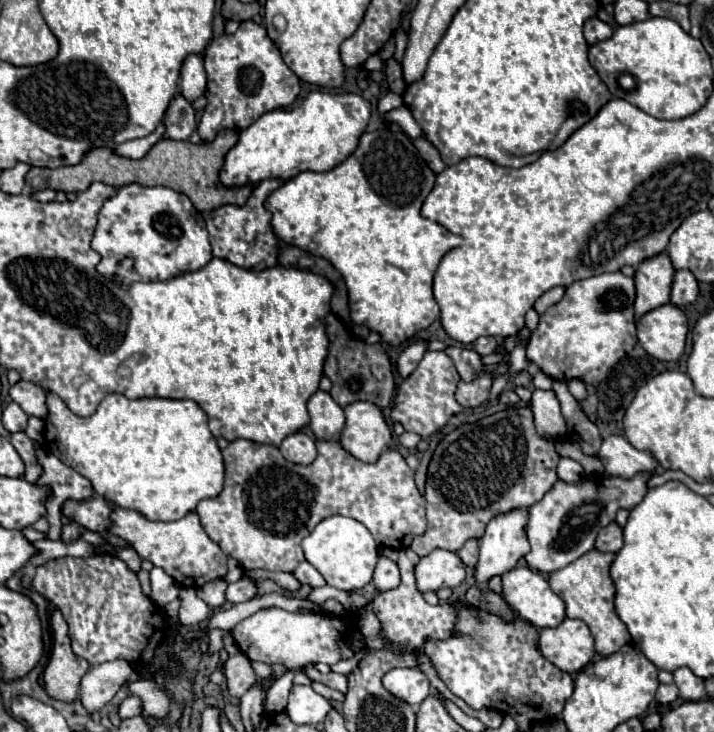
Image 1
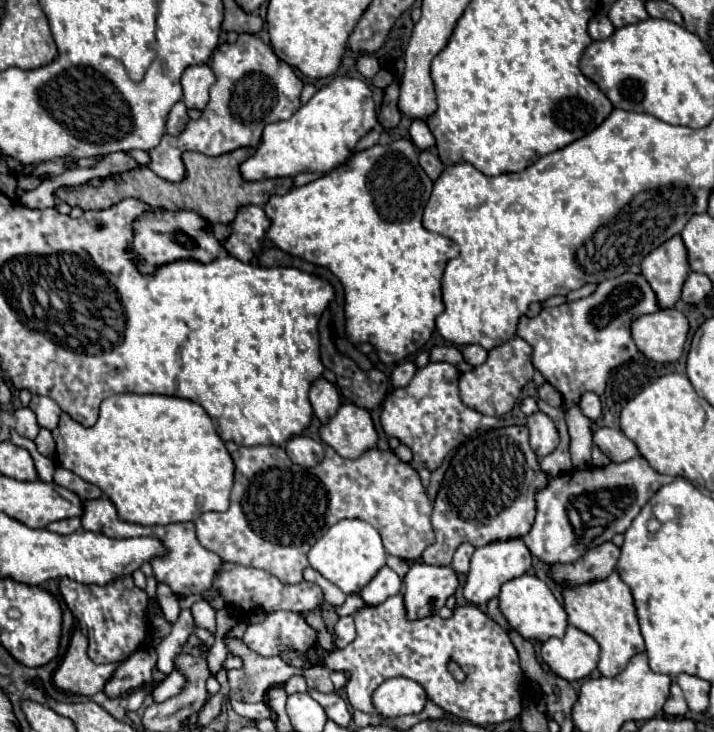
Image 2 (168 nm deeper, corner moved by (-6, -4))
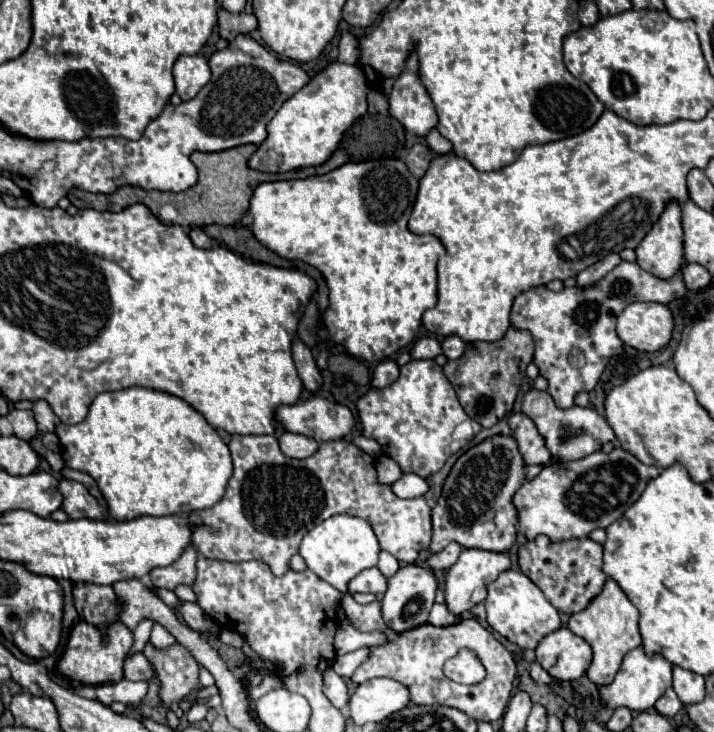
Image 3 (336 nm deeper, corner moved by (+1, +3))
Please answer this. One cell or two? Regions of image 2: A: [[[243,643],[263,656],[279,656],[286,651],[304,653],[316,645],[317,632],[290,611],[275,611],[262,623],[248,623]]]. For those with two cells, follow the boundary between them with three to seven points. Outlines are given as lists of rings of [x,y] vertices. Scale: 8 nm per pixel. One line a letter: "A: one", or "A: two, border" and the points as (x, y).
A: one

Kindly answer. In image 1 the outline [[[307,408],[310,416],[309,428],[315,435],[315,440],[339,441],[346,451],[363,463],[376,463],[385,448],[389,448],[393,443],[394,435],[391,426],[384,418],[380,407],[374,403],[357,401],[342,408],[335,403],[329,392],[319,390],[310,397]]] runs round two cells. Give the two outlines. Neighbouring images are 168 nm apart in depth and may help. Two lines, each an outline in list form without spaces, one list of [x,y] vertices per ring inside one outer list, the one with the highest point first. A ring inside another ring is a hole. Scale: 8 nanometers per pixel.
[[[316,391],[310,397],[308,404],[310,416],[309,428],[315,440],[339,441],[346,425],[346,416],[342,407],[335,403],[329,392]]]
[[[369,401],[350,403],[343,410],[346,425],[339,443],[363,463],[376,463],[394,437],[384,413]]]

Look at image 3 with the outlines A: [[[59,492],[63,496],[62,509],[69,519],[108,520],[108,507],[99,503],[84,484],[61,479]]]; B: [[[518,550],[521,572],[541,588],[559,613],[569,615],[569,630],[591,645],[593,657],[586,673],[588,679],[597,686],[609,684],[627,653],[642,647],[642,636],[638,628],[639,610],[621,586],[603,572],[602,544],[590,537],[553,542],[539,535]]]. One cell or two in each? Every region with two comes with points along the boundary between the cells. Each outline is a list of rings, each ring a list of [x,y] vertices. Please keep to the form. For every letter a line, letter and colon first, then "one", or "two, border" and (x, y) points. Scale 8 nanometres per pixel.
A: one
B: two, border (608, 577), (600, 590), (582, 609), (569, 615)

